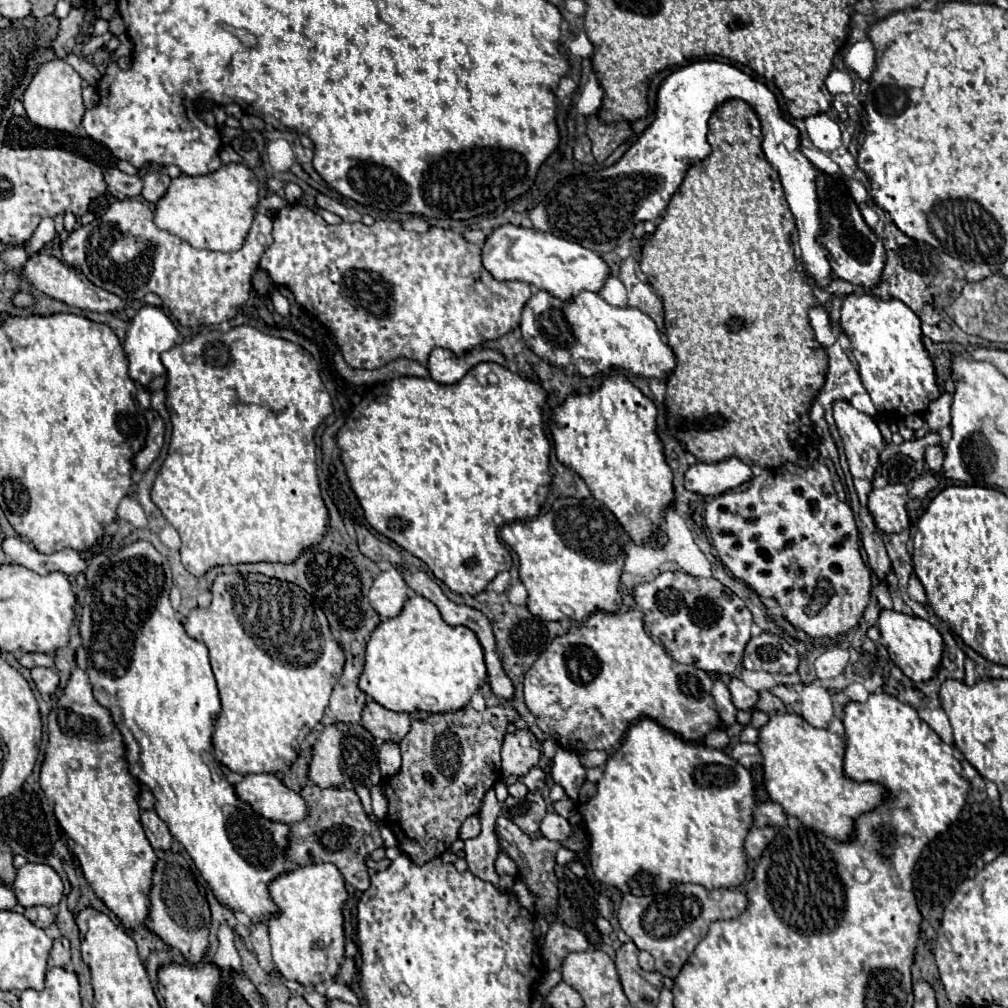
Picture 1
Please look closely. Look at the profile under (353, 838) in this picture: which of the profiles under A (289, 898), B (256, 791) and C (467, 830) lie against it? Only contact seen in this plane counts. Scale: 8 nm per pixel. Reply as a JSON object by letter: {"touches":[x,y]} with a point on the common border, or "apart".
{"A":{"touches":[324,862]},"B":{"touches":[307,809]},"C":"apart"}

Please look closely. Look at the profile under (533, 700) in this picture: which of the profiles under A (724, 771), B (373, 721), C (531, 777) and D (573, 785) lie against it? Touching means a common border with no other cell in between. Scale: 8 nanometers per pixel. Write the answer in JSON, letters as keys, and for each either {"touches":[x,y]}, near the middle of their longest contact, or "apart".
{"A":{"touches":[658,725]},"B":"apart","C":"apart","D":{"touches":[568,749]}}

